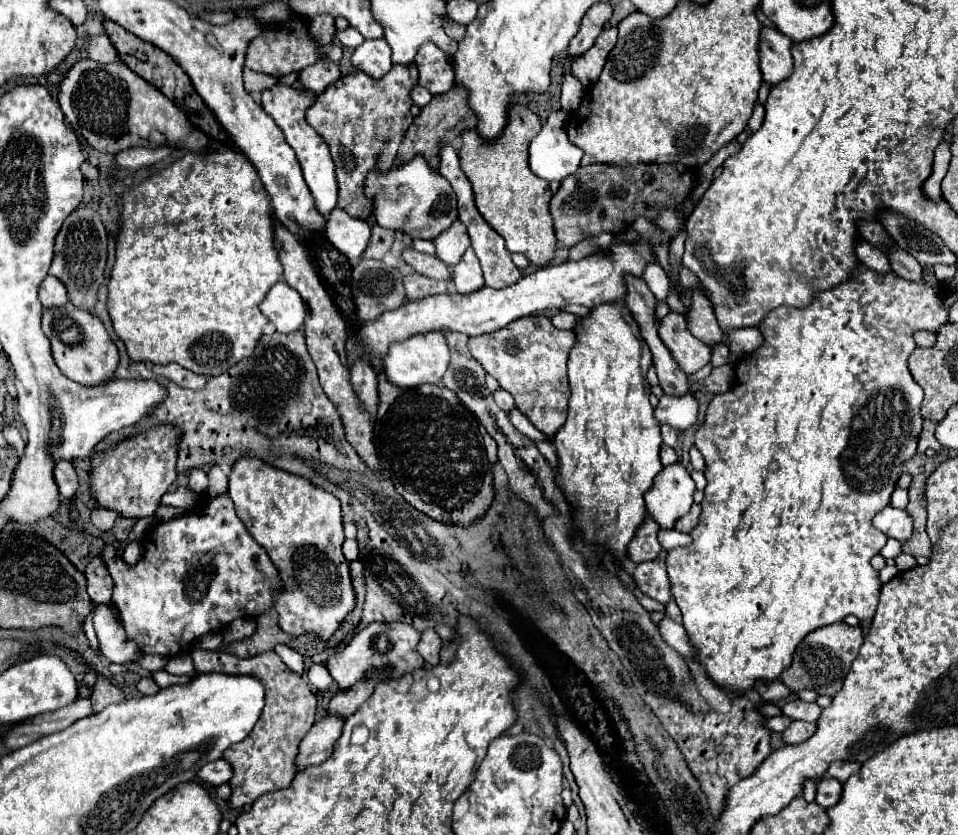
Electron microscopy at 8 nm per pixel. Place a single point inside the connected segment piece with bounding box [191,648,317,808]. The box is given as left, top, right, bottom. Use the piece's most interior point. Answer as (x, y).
(264, 762)

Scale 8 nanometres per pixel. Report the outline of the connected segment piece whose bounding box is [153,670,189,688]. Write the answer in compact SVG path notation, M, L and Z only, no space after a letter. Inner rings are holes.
M165 670L153 672L153 678L155 678L155 682L159 684L159 688L167 688L167 686L171 686L171 684L183 684L183 682L189 682L189 678L185 678L185 676L173 676L173 674L165 672Z

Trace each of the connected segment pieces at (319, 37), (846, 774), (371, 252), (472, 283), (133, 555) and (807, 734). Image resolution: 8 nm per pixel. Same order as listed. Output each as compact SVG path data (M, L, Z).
M327 14L309 18L307 28L309 28L309 34L315 36L315 40L317 40L319 44L329 44L331 38L335 36L335 32L337 32L337 30L335 30L335 20L333 20L331 16L327 16Z
M833 762L829 768L827 768L827 776L829 778L835 778L839 780L841 784L847 782L853 774L857 774L861 768L859 762Z
M373 226L371 242L369 242L367 250L365 250L365 256L367 256L367 258L381 260L383 254L391 248L393 238L395 238L395 232L393 232L393 230L385 230L385 228L381 228L381 226Z
M469 248L463 254L463 260L453 270L453 284L459 294L473 294L475 290L485 288L485 278L479 266L479 260L475 258L475 252Z
M135 540L127 542L127 546L123 550L123 562L127 566L135 566L135 562L139 562L139 558L141 558L141 544Z
M797 720L797 722L793 722L793 724L783 732L783 742L785 742L787 746L789 746L789 744L801 744L801 742L809 740L815 730L817 730L815 724Z

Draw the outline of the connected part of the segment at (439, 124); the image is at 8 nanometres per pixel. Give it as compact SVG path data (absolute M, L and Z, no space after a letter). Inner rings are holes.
M455 84L445 94L433 96L433 100L421 108L421 114L413 120L413 124L409 126L409 130L399 146L395 166L411 160L415 154L423 154L427 158L429 166L437 168L439 166L439 144L441 142L455 142L455 138L459 138L463 128L475 128L477 122L479 120L477 120L475 112L471 112L471 106L469 106L469 90Z

